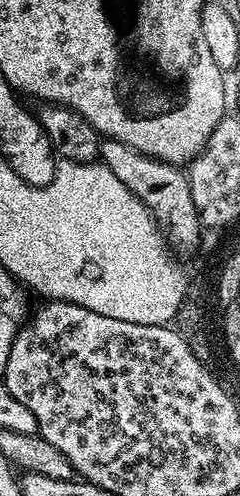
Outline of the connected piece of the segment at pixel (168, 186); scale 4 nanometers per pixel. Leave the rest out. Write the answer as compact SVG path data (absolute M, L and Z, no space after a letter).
M103 138L100 141L99 158L104 166L111 169L113 176L117 176L117 180L121 180L121 184L125 184L125 188L129 188L129 192L133 192L133 196L137 196L137 200L141 200L149 208L174 253L186 256L196 240L193 192L189 188L186 173L180 167L145 156L129 148L129 144L121 144L112 138Z

